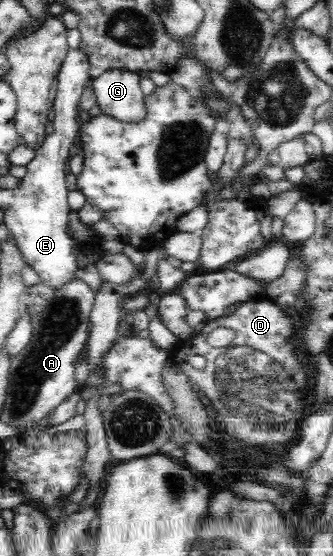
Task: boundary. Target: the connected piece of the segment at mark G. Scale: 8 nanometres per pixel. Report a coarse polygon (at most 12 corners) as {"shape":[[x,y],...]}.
{"shape":[[108,70],[91,81],[102,113],[145,119],[138,72]]}

